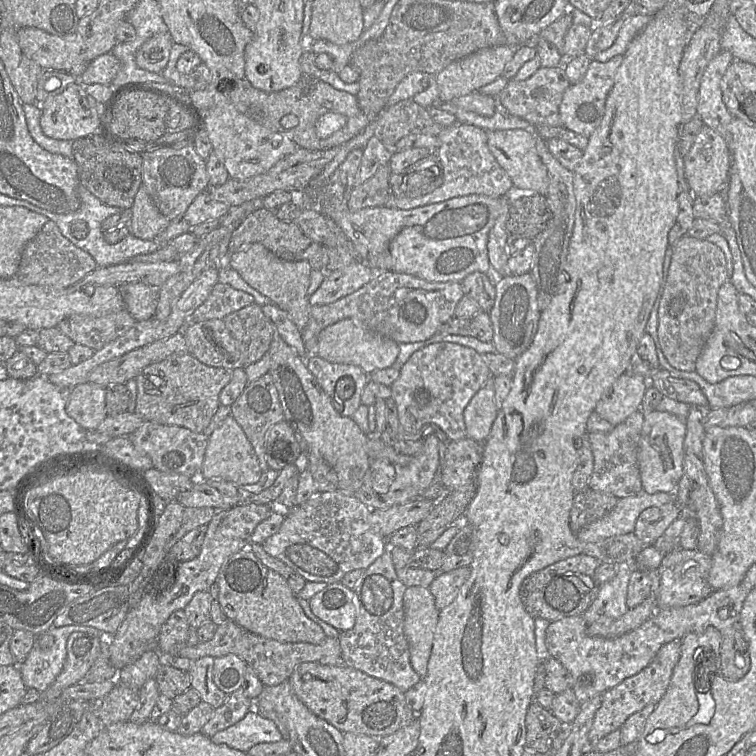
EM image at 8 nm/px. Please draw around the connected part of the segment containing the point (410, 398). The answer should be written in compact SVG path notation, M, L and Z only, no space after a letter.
M452 342L430 344L415 351L400 369L400 375L390 386L398 419L406 433L418 433L424 425L437 425L447 435L448 441L467 437L464 410L472 397L485 385L492 375L481 354L474 349Z

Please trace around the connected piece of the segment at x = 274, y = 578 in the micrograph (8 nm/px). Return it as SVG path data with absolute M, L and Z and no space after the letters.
M251 544L248 548L243 549L235 554L233 554L221 567L220 572L218 574L217 583L219 586L219 603L225 615L227 616L228 620L233 621L237 625L241 626L242 628L246 629L247 631L259 635L261 637L267 639L273 639L281 643L311 643L314 645L322 644L325 641L327 636L324 634L322 628L317 625L315 622L310 620L306 614L304 613L303 609L298 603L298 596L292 591L290 586L288 585L287 581L277 572L271 570L270 568L266 567L262 562L257 558L257 556L251 550Z

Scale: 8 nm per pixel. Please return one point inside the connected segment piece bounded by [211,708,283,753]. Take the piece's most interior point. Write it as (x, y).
(253, 729)

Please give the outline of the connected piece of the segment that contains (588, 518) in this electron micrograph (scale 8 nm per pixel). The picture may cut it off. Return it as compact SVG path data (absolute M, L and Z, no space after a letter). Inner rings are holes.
M586 489L574 496L570 512L570 529L577 533L586 525L604 517L616 506L619 498L614 495Z

